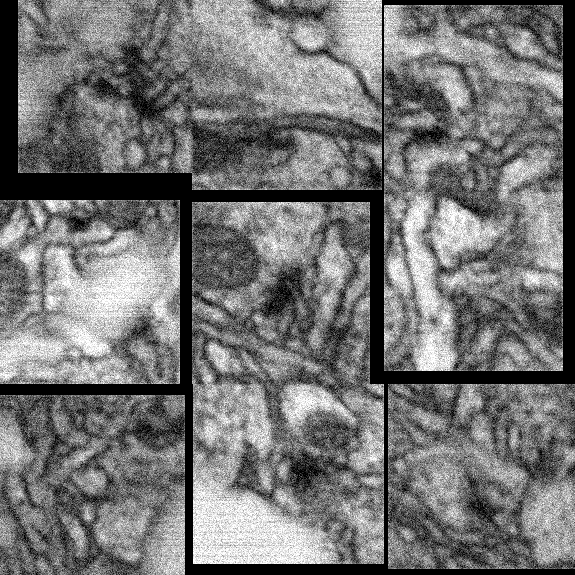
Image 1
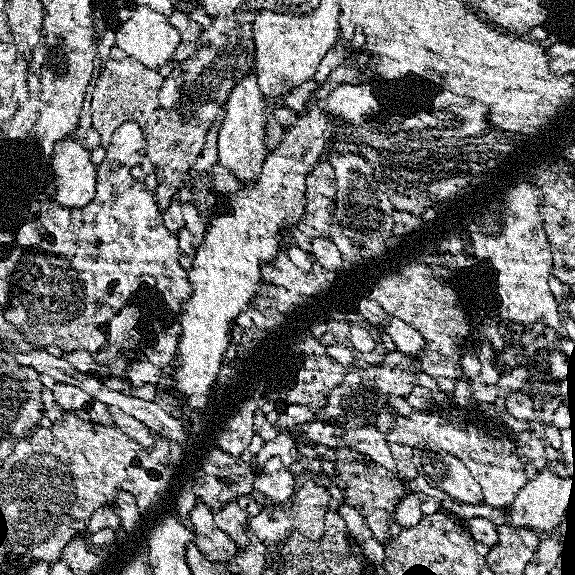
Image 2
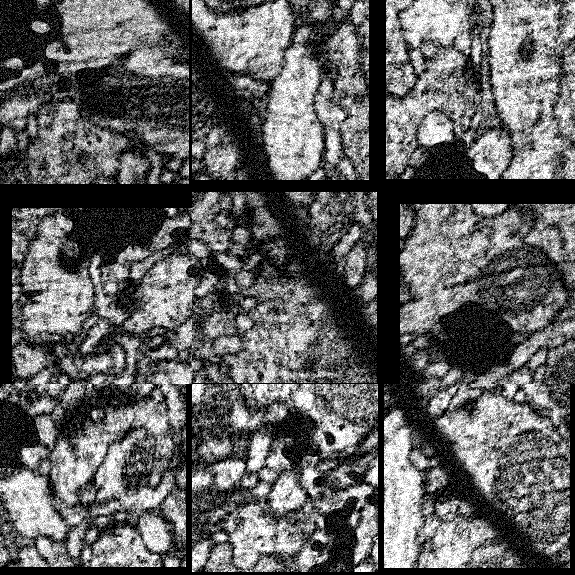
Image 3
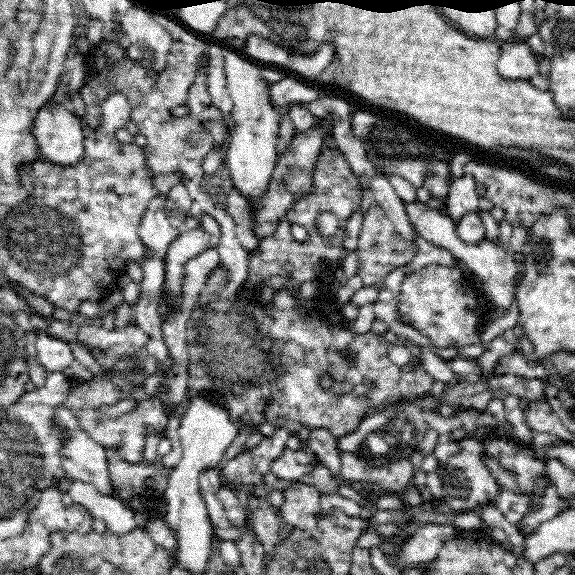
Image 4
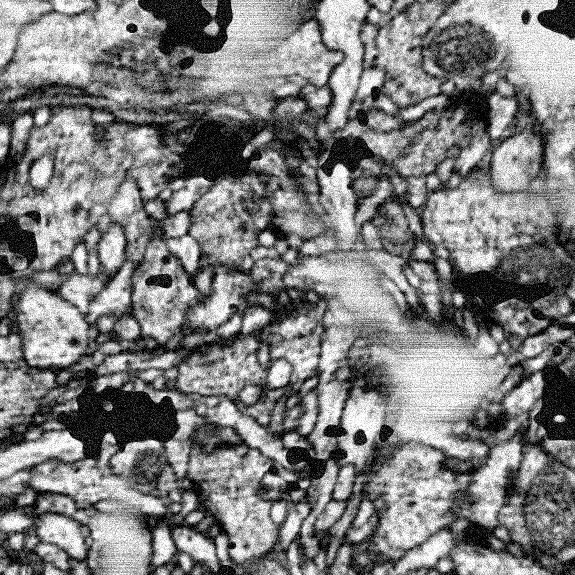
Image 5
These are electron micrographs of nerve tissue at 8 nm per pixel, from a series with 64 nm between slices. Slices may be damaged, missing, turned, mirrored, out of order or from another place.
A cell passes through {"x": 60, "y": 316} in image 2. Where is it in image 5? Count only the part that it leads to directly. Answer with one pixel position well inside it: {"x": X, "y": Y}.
{"x": 513, "y": 271}

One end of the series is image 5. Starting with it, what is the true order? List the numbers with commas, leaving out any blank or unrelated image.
5, 1, 4, 3, 2

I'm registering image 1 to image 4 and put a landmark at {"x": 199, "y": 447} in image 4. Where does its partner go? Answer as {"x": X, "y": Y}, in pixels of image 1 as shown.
{"x": 2, "y": 467}

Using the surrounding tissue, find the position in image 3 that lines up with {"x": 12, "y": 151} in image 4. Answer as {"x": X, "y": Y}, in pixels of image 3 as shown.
{"x": 532, "y": 173}

